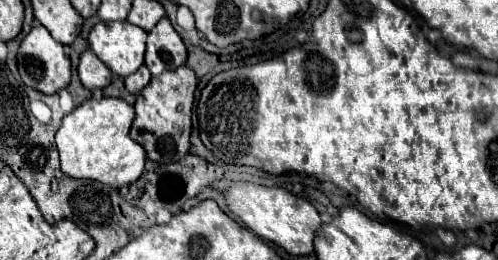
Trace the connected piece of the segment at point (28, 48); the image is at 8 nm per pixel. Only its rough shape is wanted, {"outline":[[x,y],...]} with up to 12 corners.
{"outline":[[39,23],[21,41],[19,75],[53,95],[71,81],[63,45]]}

